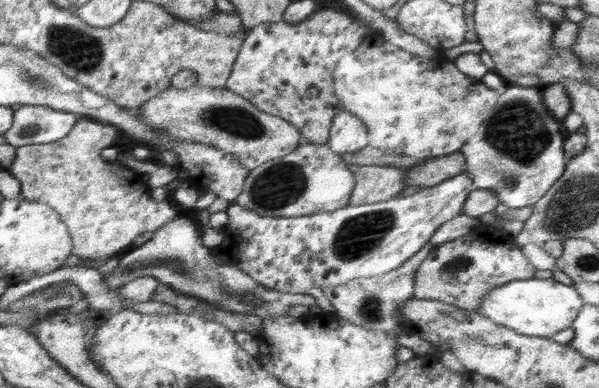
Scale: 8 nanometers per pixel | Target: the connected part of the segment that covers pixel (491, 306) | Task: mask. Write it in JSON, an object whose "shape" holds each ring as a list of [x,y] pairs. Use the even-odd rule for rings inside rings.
{"shape":[[[532,277],[498,286],[498,289],[486,295],[486,299],[482,299],[482,303],[474,310],[498,325],[513,329],[516,333],[551,338],[558,331],[571,327],[583,305],[580,294],[571,285],[552,278]]]}

